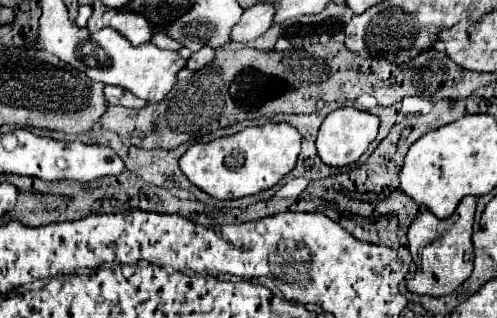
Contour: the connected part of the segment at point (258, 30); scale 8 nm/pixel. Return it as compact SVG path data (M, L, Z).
M257 2L247 8L241 22L233 28L235 42L251 42L273 26L273 2Z

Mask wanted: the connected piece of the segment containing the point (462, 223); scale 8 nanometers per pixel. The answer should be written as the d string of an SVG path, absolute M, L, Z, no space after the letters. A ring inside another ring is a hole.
M465 196L455 214L447 220L439 220L429 210L419 214L415 222L409 226L407 238L409 238L409 250L413 256L413 262L417 264L417 272L413 280L407 282L409 292L415 294L427 294L427 296L447 296L455 292L473 272L473 218L475 218L475 196Z

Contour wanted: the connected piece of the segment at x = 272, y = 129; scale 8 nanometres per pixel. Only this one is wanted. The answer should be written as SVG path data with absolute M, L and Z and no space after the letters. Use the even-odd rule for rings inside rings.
M265 124L245 128L233 136L213 140L209 144L191 146L181 158L181 172L203 192L217 200L233 200L259 194L273 188L285 174L295 168L301 152L301 134L289 124Z

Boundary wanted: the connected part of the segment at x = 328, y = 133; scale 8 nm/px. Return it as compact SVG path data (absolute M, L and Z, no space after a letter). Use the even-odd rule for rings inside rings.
M339 108L339 110L331 112L319 128L319 134L315 140L317 154L323 160L323 164L327 164L327 166L333 166L333 168L349 166L349 164L357 162L359 156L369 148L369 144L377 136L377 130L379 130L377 116L363 112L363 110L357 110L357 108Z

